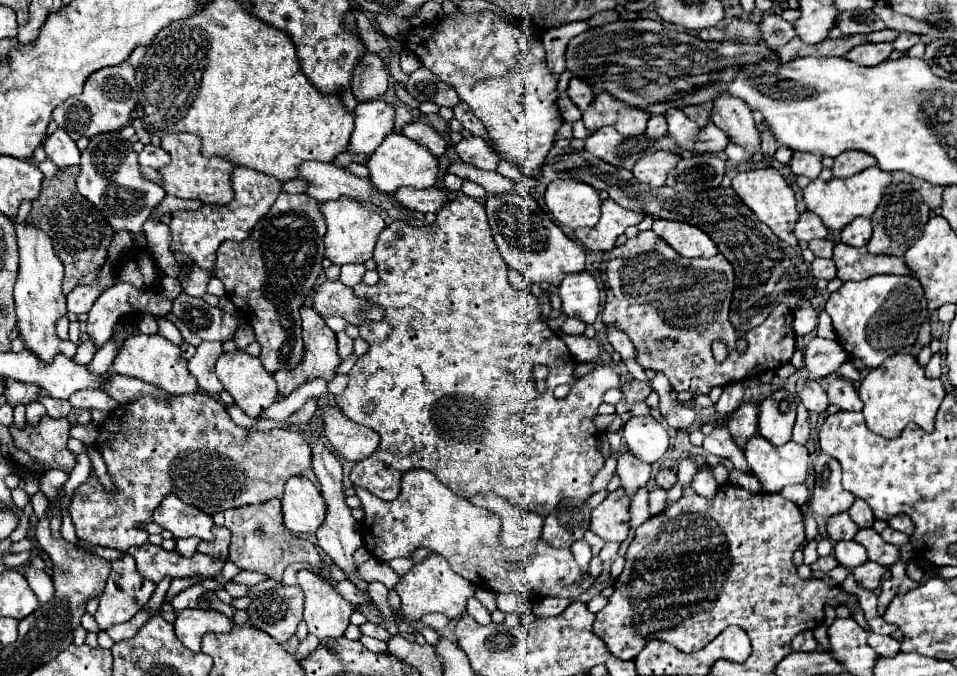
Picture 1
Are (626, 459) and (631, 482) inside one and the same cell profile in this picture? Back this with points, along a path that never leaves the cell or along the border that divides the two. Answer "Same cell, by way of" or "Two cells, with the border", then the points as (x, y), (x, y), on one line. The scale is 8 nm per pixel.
Same cell, by way of (628, 471)

